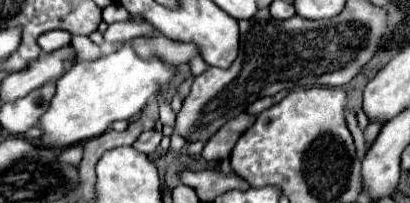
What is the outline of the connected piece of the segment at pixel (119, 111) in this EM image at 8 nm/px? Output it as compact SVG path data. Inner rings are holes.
M124 45L120 51L96 61L78 61L56 83L56 95L52 97L48 111L38 121L38 129L42 131L38 141L46 147L62 149L84 139L98 137L110 127L110 123L136 115L172 77L172 65L158 59L138 59L130 45Z

